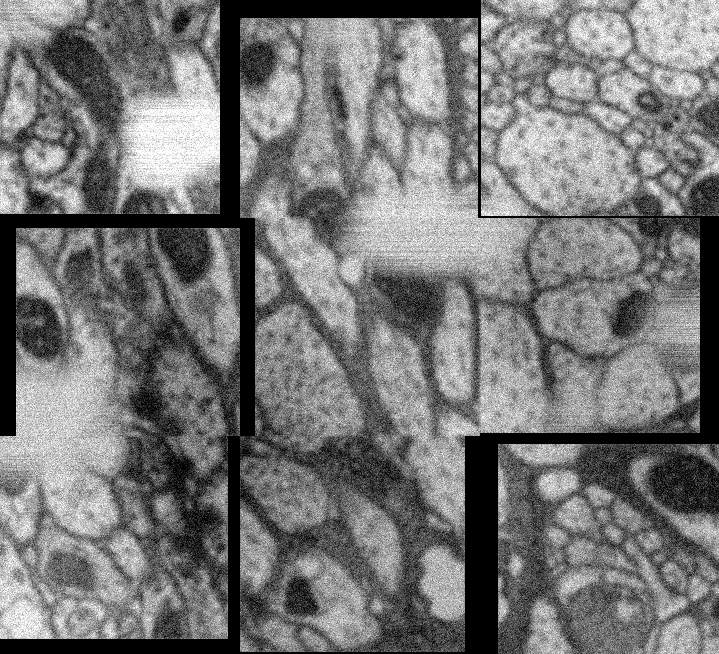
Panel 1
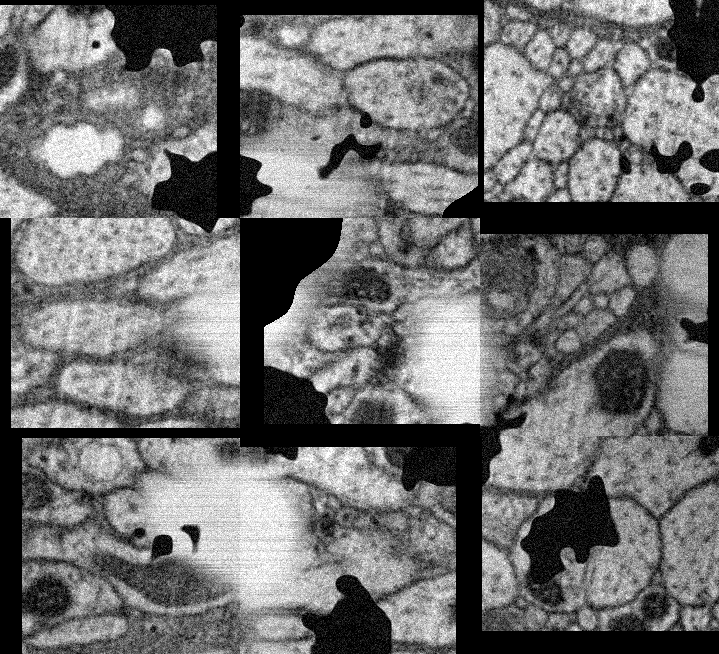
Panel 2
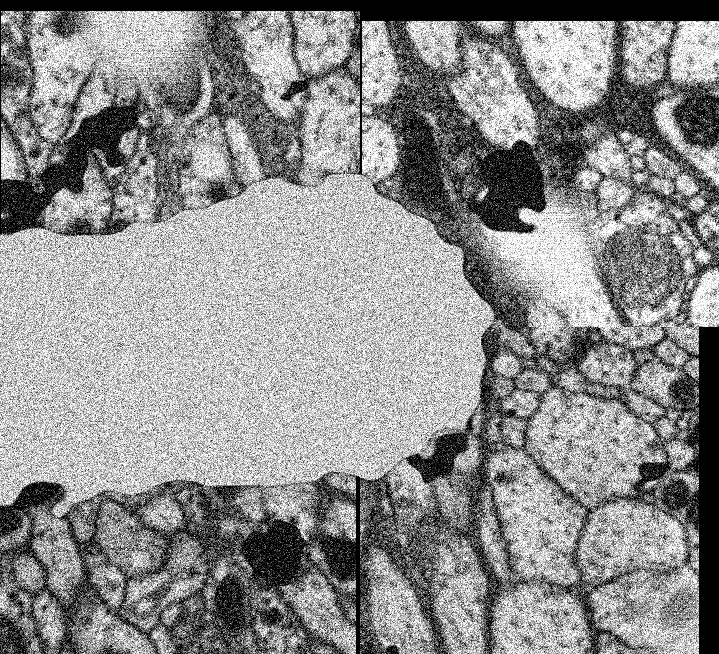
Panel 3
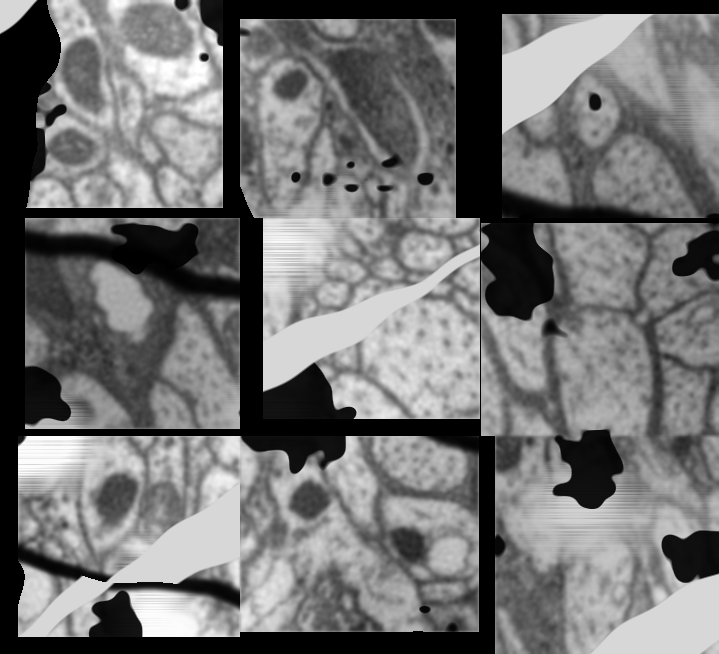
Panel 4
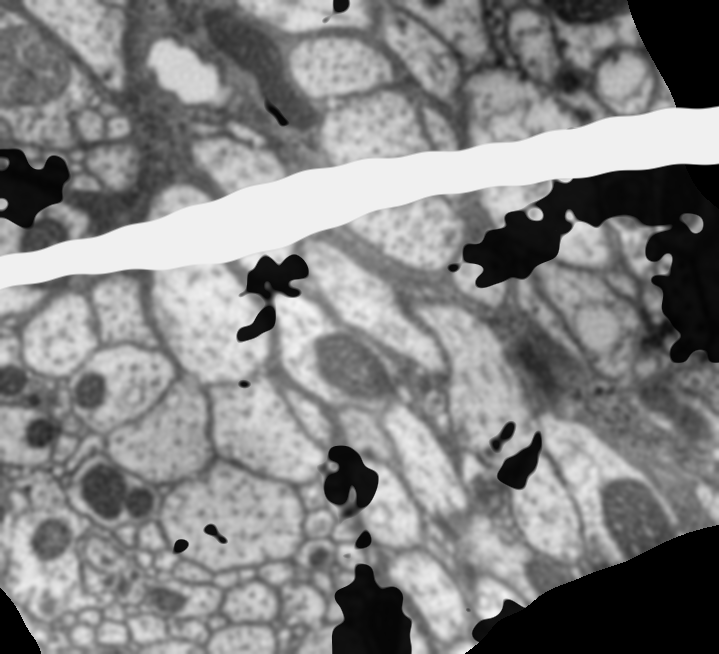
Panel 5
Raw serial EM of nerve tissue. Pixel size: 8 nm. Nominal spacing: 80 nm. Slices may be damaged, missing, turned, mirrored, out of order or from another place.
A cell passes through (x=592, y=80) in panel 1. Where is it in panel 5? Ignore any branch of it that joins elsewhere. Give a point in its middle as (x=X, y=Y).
(x=254, y=601)

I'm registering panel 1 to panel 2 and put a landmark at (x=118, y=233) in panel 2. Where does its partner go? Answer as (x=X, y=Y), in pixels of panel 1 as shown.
(x=293, y=357)

